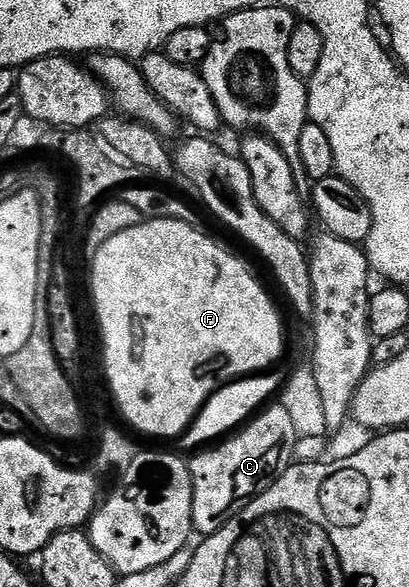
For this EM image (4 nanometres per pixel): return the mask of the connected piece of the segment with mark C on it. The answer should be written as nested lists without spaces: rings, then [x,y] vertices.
[[[283,406],[270,407],[260,410],[242,430],[232,434],[226,441],[196,454],[190,460],[193,485],[191,526],[198,534],[200,531],[200,536],[206,537],[220,531],[257,496],[268,491],[287,472],[295,459],[297,436],[292,418]]]

